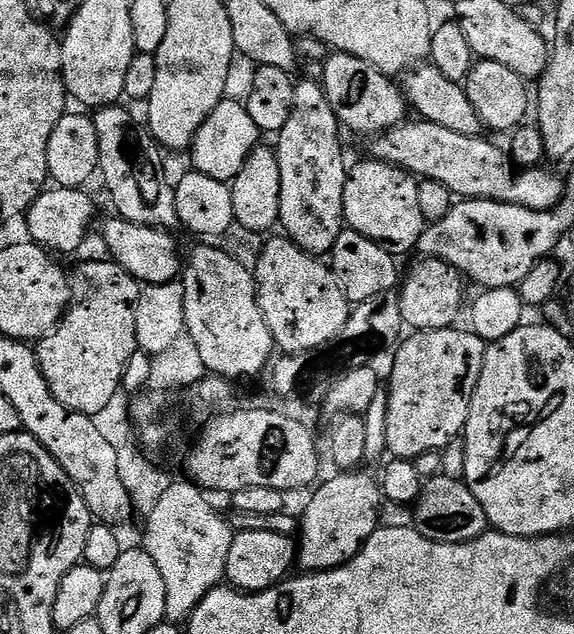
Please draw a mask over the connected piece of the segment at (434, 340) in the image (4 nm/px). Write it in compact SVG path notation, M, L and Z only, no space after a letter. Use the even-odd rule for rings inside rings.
M460 326L411 333L409 340L401 339L392 360L392 377L386 380L388 409L386 410L386 442L389 453L401 460L415 461L435 448L444 448L452 439L459 437L468 421L468 411L478 378L482 374L486 342L470 330L464 332Z

